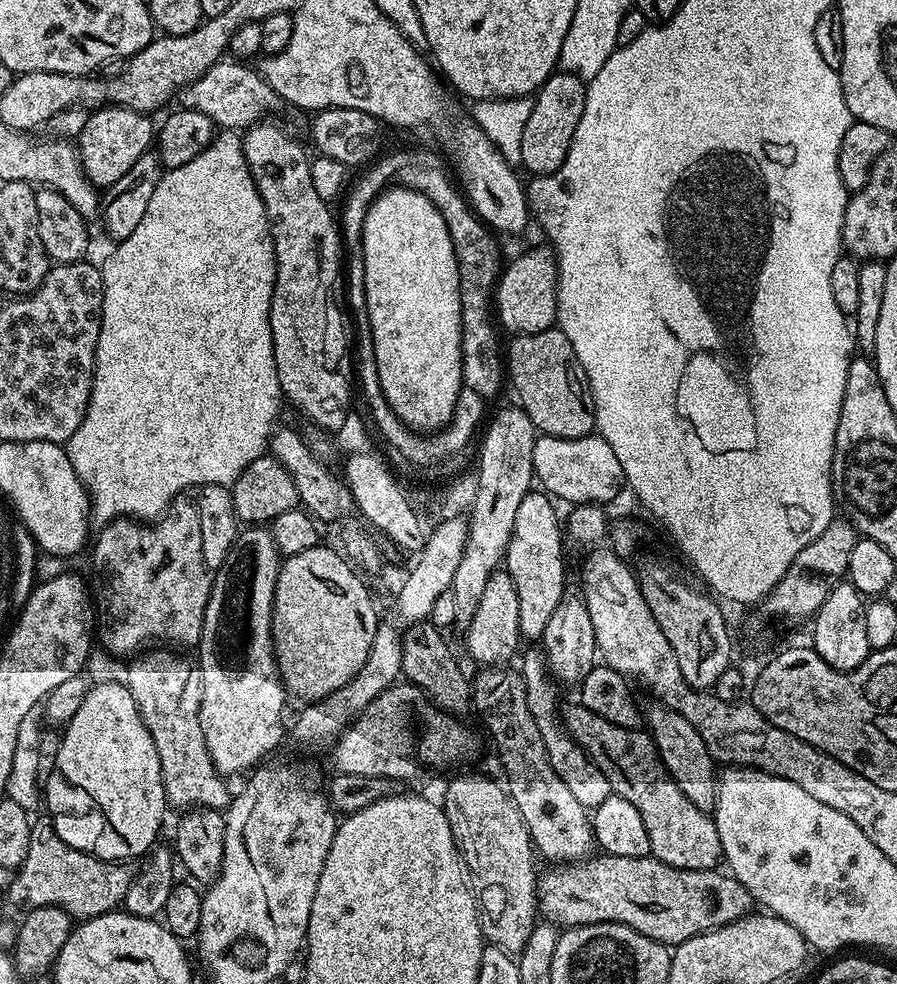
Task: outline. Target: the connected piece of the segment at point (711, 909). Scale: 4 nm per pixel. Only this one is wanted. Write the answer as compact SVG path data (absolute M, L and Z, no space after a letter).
M596 854L587 862L572 862L557 868L560 868L557 872L548 872L545 876L543 873L539 877L538 912L545 921L564 930L583 924L621 924L646 938L657 940L659 944L675 946L712 928L726 926L747 916L754 908L752 895L746 886L742 886L742 882L738 882L727 871L716 868L682 870L651 854L642 858Z

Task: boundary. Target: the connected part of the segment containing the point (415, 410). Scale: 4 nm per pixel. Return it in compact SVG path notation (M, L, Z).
M407 186L382 192L367 205L362 233L366 310L374 338L378 382L390 410L404 427L417 434L427 434L448 423L458 394L465 387L458 262L450 242L450 230L446 230L442 214L438 214L434 202L430 202L426 194Z

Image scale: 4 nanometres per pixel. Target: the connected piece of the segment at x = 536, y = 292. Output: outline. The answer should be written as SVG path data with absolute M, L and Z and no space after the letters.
M543 247L532 248L509 264L507 261L506 267L500 273L494 293L494 304L498 309L499 327L503 331L505 328L508 334L538 334L557 323L556 254L551 247Z

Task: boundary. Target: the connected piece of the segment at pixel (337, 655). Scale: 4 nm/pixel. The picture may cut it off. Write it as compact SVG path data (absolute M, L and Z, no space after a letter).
M324 547L302 550L302 554L287 557L280 565L278 582L274 586L272 645L276 651L276 671L280 673L285 693L303 702L321 700L348 685L350 678L362 670L370 654L378 623L372 596L360 581L361 573L335 547Z

